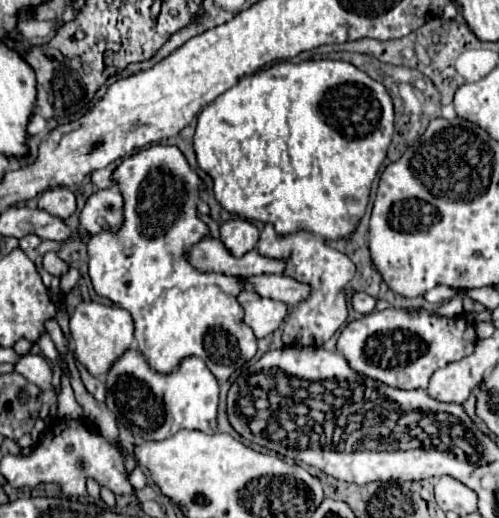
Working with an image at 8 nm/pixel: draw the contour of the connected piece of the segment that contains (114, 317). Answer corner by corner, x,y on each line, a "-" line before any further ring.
79,303
69,321
71,337
75,339
75,357
93,377
99,377
111,369
111,365
135,343
135,325
131,315
121,307
107,307
101,303

